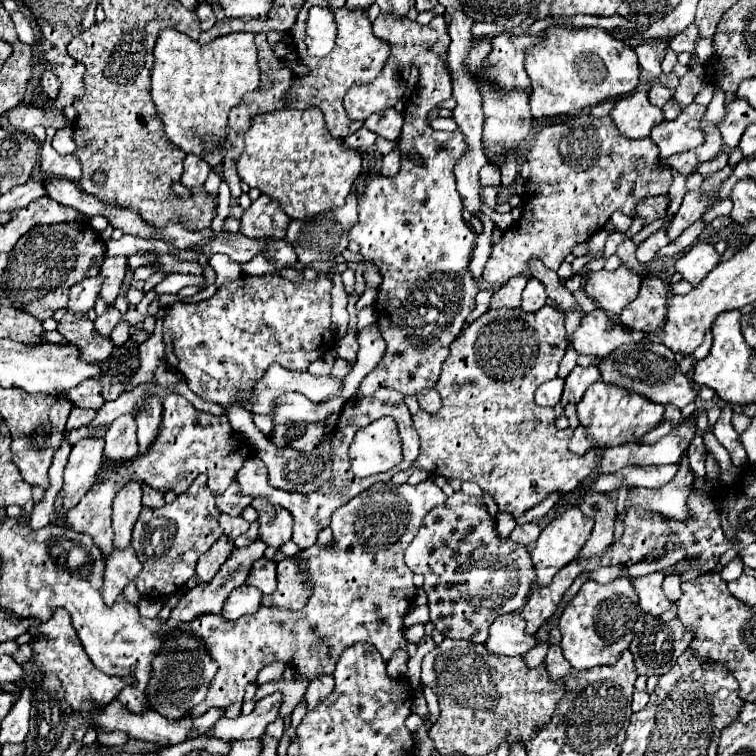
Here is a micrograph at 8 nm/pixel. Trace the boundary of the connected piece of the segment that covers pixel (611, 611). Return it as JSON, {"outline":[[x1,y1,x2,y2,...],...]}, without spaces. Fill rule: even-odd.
{"outline":[[616,579,606,585,586,581,576,597,564,607,558,619,564,657,576,669,614,665,620,659,620,653,630,647,636,631,642,629,644,617,646,615,636,601,636,591,632,589,632,583,628,579]]}

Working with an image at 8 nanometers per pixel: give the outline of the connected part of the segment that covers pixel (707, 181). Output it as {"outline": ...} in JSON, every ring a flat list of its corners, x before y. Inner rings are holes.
{"outline":[[726,165,724,169,720,169,716,173,708,173,708,175,704,175,704,181,702,181,700,189,688,191,684,195,682,205,680,205,678,213,674,215,670,227,668,227,668,237,672,241,712,207,712,203,716,201,716,193,720,189,720,183,726,181,732,175,732,171,734,171,734,167]]}

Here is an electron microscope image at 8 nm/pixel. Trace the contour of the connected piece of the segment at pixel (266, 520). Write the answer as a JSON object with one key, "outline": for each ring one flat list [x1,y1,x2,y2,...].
{"outline":[[254,499,252,507,258,511,258,523,260,523,260,531,258,537,272,545,272,547,280,547,286,541,292,539,292,515,278,505,268,505,268,501,264,499]]}

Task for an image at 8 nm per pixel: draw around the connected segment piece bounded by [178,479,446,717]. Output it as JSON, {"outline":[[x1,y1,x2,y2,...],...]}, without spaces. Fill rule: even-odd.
{"outline":[[426,479,418,485,408,485,408,483,394,485,392,481,386,483,378,481,332,513,332,523,330,523,330,529,334,531,332,547,314,545,304,553,299,553,307,565,310,565,310,579,314,579,314,591,304,609,288,611,262,605,256,613,244,615,236,621,224,621,222,615,204,615,188,625,180,625,178,627,180,631,192,631,198,637,204,637,208,651,212,653,212,657,216,657,220,665,210,685,208,697,204,699,204,703,192,709,190,717,204,715,210,707,228,707,234,701,242,701,246,685,254,681,260,669,264,665,270,665,272,661,284,661,296,665,296,673,306,675,312,681,320,673,332,675,336,661,340,659,340,653,358,641,372,643,386,661,394,655,396,649,406,649,408,641,402,635,404,631,402,619,408,613,410,603,414,603,416,587,412,585,414,573,404,563,404,551,416,537,418,527,426,517,426,513,444,501,446,495,432,479]]}

